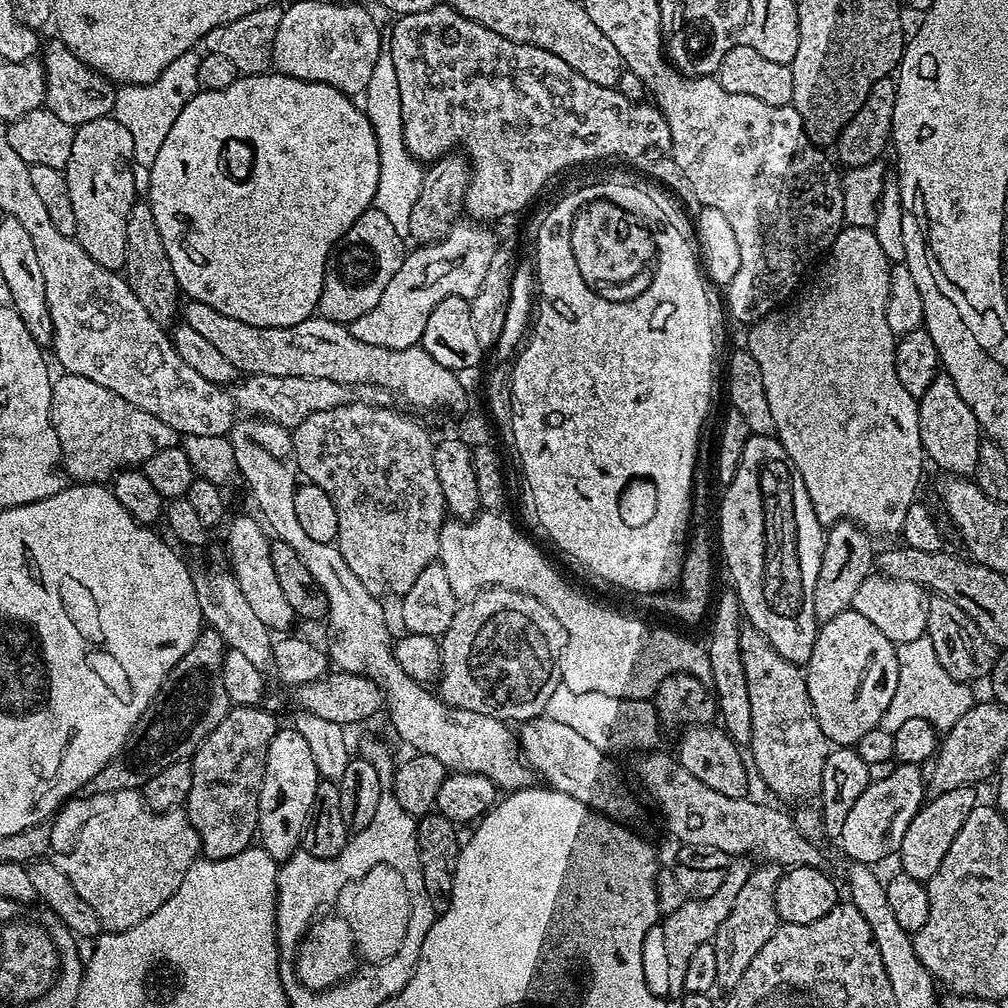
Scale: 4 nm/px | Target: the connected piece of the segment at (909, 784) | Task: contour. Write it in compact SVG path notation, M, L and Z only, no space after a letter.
M897 763L894 774L868 783L858 802L854 802L854 807L850 809L842 834L838 837L838 844L849 856L847 859L857 864L876 866L887 856L895 857L900 850L902 834L906 834L906 826L910 826L925 799L926 776L918 764Z

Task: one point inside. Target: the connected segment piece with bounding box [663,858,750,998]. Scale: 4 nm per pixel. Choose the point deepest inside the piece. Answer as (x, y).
(695, 922)

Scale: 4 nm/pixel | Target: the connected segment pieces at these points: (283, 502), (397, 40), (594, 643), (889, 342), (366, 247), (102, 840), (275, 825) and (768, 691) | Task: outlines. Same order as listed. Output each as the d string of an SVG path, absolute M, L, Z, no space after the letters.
M237 419L231 432L227 435L234 450L237 473L241 477L244 475L244 480L248 483L249 490L252 491L252 500L256 503L257 510L255 509L255 511L258 513L259 519L266 525L267 531L275 539L286 542L286 546L290 546L290 550L294 550L294 554L306 566L306 570L310 570L314 582L318 582L318 586L322 586L324 600L328 604L326 625L328 624L329 630L332 631L332 641L326 644L329 661L339 671L365 676L380 685L380 689L386 693L386 713L388 712L389 718L392 719L392 728L412 747L412 750L430 758L438 758L438 762L442 762L442 766L446 770L482 774L493 780L497 789L503 790L505 793L533 787L537 783L538 777L522 759L517 733L513 729L511 732L508 729L511 727L505 721L490 718L486 714L474 714L474 710L451 708L431 687L410 678L410 674L406 674L406 670L402 670L402 666L398 666L394 635L392 636L391 630L388 629L388 616L384 613L383 606L380 605L383 603L374 594L370 594L370 590L366 590L366 586L362 586L362 581L354 574L354 570L350 570L350 566L346 566L346 558L342 558L340 549L336 547L335 543L314 542L314 538L310 538L310 534L306 534L306 530L302 530L302 526L298 522L294 511L294 494L298 487L300 467L294 454L291 431L272 420L247 419Z
M437 2L430 10L418 14L396 16L394 22L396 25L390 29L392 38L390 50L393 52L395 73L398 76L402 100L402 130L405 132L406 150L416 161L433 162L441 156L449 155L455 149L452 148L455 144L461 144L464 147L462 152L471 165L471 176L464 198L463 211L467 215L469 212L472 215L469 217L473 221L495 222L502 216L517 214L516 212L522 211L547 186L548 180L554 179L559 172L564 172L575 164L588 164L591 160L604 160L607 156L640 156L651 148L657 148L657 153L664 154L672 147L670 126L666 124L666 118L660 113L655 103L637 102L623 96L615 87L595 85L554 54L536 45L519 44L511 41L510 38L502 37L501 34L494 34L494 30L458 14L458 10L454 10L446 2Z
M484 510L472 520L445 519L440 531L438 563L446 570L450 587L454 589L457 598L467 597L485 586L518 590L538 598L538 602L542 602L542 606L546 606L546 610L550 610L550 614L554 614L554 618L558 618L558 622L562 622L568 632L566 650L560 663L560 678L563 687L574 690L574 694L597 692L610 694L610 698L619 700L646 700L655 697L658 686L670 674L685 672L705 682L712 679L708 649L703 643L695 644L668 628L651 628L650 625L643 624L640 620L631 620L604 604L595 604L590 597L571 588L560 577L559 570L500 512Z
M854 225L841 228L819 267L815 269L816 277L813 278L808 293L797 304L789 303L771 312L769 316L757 320L747 329L746 351L752 355L754 362L758 362L762 370L762 386L766 386L766 402L776 427L774 435L786 450L786 454L790 454L798 474L802 474L806 494L810 494L810 502L814 506L814 514L818 522L831 526L839 520L850 520L853 524L859 524L865 532L875 534L877 537L878 535L888 536L891 532L896 534L899 533L902 522L906 518L906 510L910 510L910 506L917 499L916 491L920 488L920 475L924 472L926 457L920 437L920 405L917 397L911 396L898 378L896 369L898 337L892 333L890 325L886 322L886 302L890 294L890 274L892 273L890 262L882 251L878 238L872 233L871 227Z
M374 207L366 209L356 219L354 226L350 226L350 230L339 245L338 256L340 252L340 260L332 258L328 261L324 271L324 285L322 286L322 294L318 305L319 315L339 324L350 326L358 318L362 318L362 314L374 310L374 306L378 306L379 300L382 299L382 293L386 290L390 278L394 278L394 274L398 274L398 266L402 266L406 255L404 243L406 243L405 237L400 236L390 226L389 219L386 218L385 214L382 214L382 211Z
M127 788L121 792L111 793L107 800L108 805L105 808L98 809L81 826L80 833L76 836L76 845L65 856L55 857L54 863L58 866L58 870L62 870L62 874L66 874L66 878L70 878L70 882L74 882L74 890L78 890L78 894L82 894L82 899L97 912L101 929L110 932L121 932L130 926L138 926L138 922L142 922L142 918L150 918L150 914L154 914L154 910L158 910L158 906L162 906L162 902L166 902L166 898L170 898L170 894L174 894L174 890L178 890L178 886L182 886L182 878L186 878L186 870L190 870L190 866L201 855L200 839L190 822L187 811L174 807L169 808L166 812L156 812L135 788Z
M291 726L281 727L274 734L274 742L270 742L270 750L266 758L266 774L260 791L258 802L258 844L278 862L289 860L294 853L301 851L306 822L310 818L310 810L314 806L314 790L318 790L321 782L318 766L314 766L314 754L310 754L310 745L302 734L298 734Z
M751 626L741 627L738 650L746 670L746 690L750 690L750 714L754 725L750 764L755 775L757 772L761 782L780 800L808 802L811 796L812 799L819 797L830 742L826 734L822 734L822 726L818 726L805 669L782 658L767 638Z

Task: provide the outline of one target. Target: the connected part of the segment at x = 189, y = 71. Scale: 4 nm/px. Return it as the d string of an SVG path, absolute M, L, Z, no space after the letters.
M197 51L179 55L152 83L121 85L116 92L113 116L130 133L134 141L133 163L142 170L152 168L158 158L159 147L166 140L170 127L182 108L200 90L198 66L201 55Z

